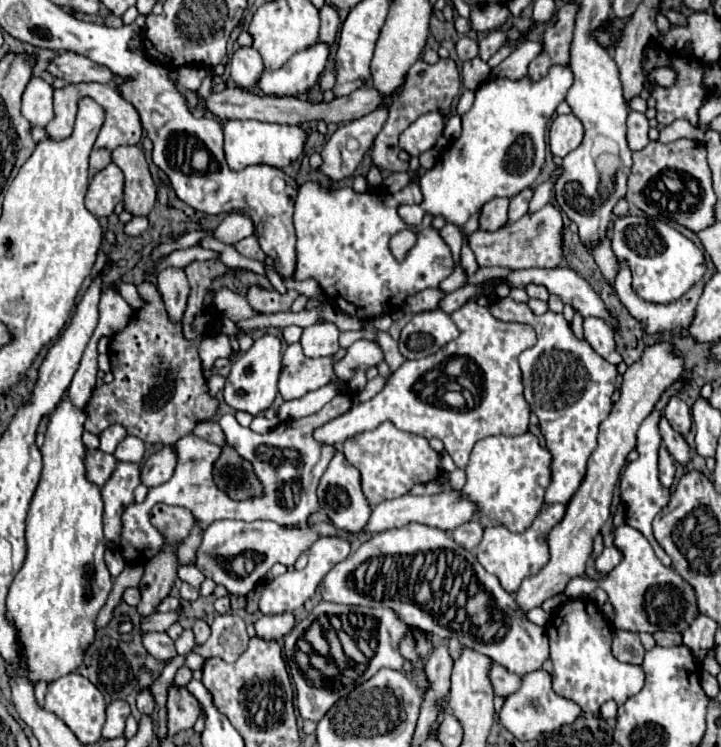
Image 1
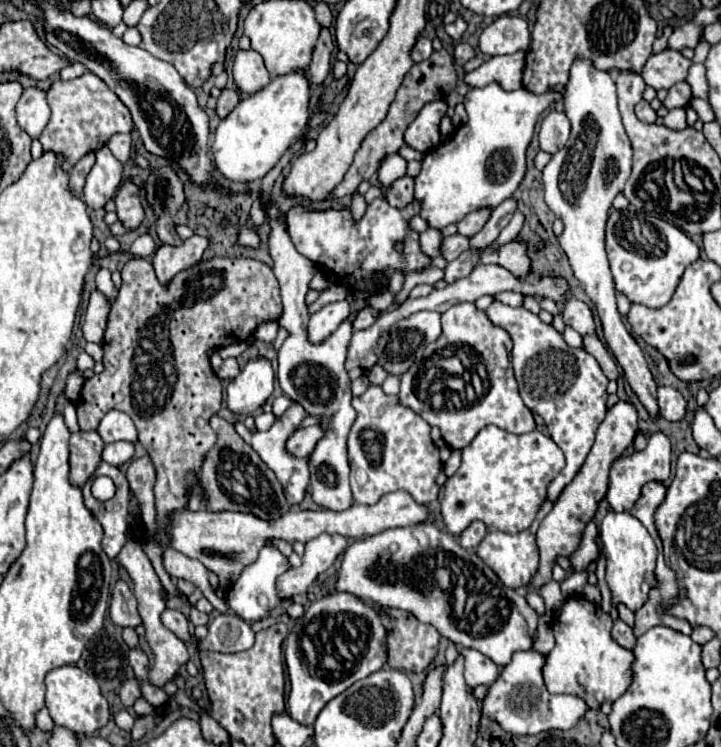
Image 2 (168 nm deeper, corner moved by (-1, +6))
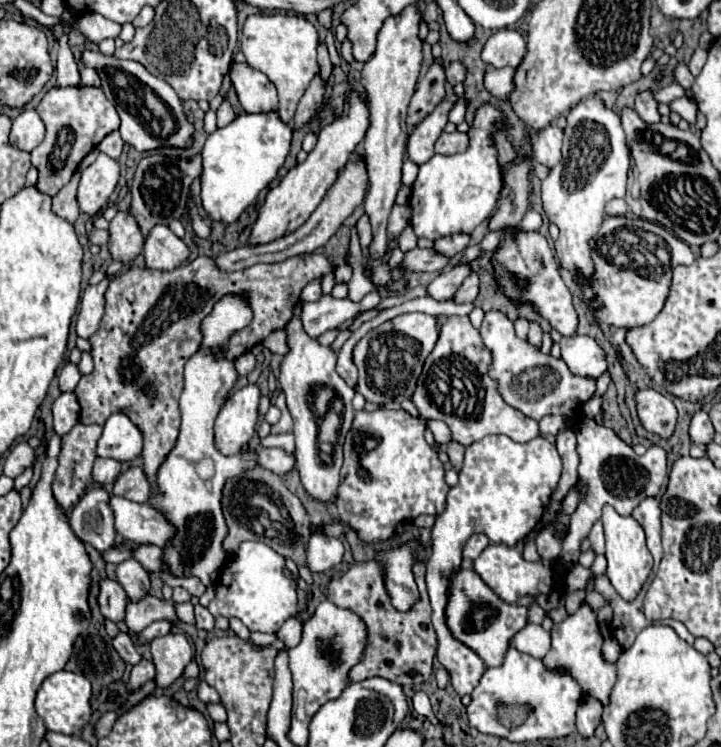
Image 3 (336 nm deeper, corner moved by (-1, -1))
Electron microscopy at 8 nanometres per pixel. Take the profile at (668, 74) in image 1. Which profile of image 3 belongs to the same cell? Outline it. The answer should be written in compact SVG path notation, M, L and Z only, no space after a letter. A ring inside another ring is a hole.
M679 64L679 66L675 68L675 80L677 80L685 90L689 90L689 88L691 88L691 84L695 82L693 74L689 72L689 68L687 68L685 64Z

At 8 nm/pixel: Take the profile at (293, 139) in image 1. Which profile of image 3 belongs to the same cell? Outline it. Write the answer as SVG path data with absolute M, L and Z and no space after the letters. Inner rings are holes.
M277 112L241 114L227 128L217 128L203 146L201 206L211 222L235 222L243 210L255 202L259 192L269 186L283 166L291 144L291 126L279 120Z

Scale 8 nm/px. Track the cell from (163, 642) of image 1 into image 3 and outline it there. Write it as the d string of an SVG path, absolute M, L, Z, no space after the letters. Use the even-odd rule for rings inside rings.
M103 578L99 582L97 602L99 602L99 610L105 618L109 618L113 622L123 620L123 604L127 604L127 594L123 592L119 582Z

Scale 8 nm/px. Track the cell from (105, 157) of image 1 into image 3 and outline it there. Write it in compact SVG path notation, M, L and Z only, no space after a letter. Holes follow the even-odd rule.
M75 172L73 174L73 178L71 178L71 182L69 184L65 184L61 190L59 190L59 194L55 194L53 196L53 204L51 204L51 210L53 210L53 214L57 214L59 218L63 218L63 220L67 220L67 222L75 222L77 220L77 216L81 214L81 210L79 210L79 204L77 204L77 184L79 184L79 172Z

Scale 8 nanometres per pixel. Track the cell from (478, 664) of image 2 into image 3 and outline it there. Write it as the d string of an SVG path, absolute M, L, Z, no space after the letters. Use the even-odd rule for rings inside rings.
M487 436L465 450L459 484L447 496L447 508L435 518L431 530L431 556L427 560L427 590L433 608L433 628L437 632L437 660L451 676L451 684L459 696L471 694L479 676L483 676L483 660L447 628L445 606L451 590L451 576L461 568L461 550L471 534L483 532L495 544L515 546L541 520L553 490L561 476L561 456L555 444L537 436L531 442L519 444L509 436Z

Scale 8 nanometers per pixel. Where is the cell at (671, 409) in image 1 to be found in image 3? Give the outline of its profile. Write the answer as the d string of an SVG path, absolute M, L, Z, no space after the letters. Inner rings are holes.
M643 388L635 390L635 402L641 426L651 434L669 440L677 424L677 410L673 400L653 388Z

